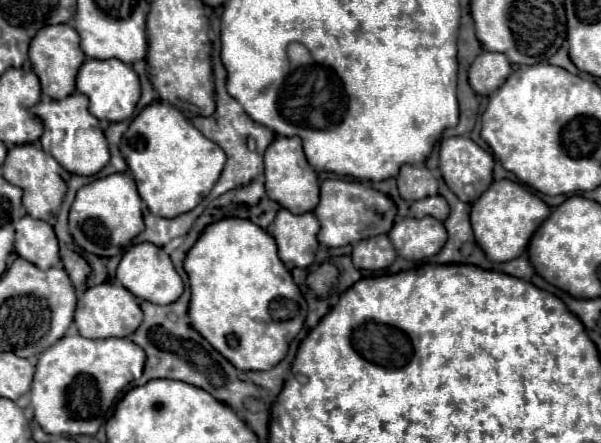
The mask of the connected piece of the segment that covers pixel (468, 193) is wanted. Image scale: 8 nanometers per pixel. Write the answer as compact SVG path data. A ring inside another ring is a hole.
M447 137L441 141L439 169L447 187L465 203L473 203L493 181L493 155L469 137Z

